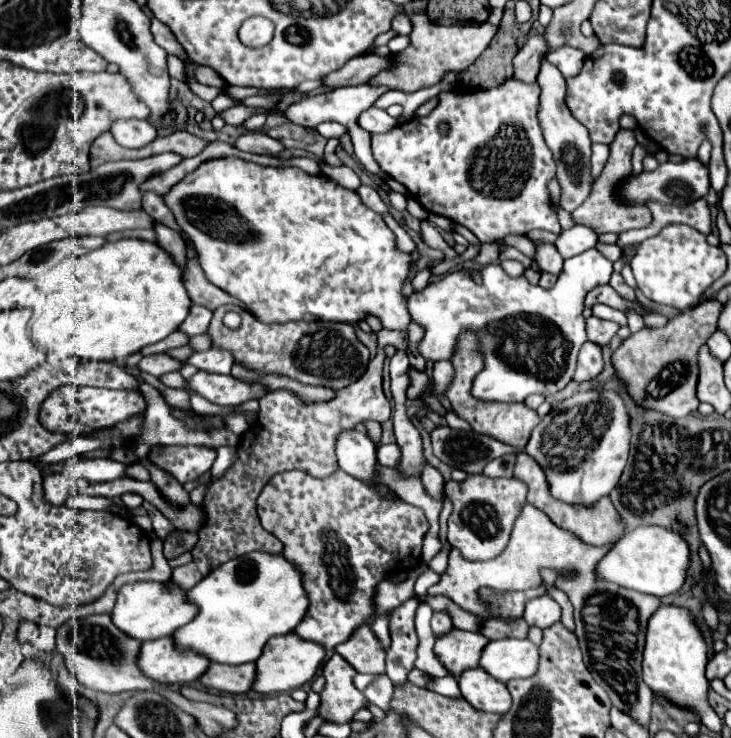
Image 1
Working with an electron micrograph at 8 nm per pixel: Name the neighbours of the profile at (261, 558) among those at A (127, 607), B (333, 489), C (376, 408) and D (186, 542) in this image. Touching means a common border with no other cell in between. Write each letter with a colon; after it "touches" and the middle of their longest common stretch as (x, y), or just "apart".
A: touches (193, 617)
B: touches (303, 586)
C: touches (232, 559)
D: apart

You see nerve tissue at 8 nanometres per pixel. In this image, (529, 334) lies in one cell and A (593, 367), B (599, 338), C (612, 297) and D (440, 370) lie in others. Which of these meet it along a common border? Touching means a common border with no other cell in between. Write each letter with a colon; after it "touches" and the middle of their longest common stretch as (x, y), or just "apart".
A: touches (576, 362)
B: touches (585, 330)
C: touches (592, 289)
D: touches (441, 359)

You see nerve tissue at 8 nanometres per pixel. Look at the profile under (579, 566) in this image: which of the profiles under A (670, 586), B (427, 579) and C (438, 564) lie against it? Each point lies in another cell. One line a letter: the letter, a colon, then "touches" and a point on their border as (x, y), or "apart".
A: touches (603, 557)
B: touches (433, 585)
C: touches (448, 562)

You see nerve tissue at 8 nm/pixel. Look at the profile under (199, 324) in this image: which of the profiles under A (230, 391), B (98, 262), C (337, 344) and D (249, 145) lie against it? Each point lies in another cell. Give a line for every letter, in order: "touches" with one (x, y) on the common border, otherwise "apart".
A: apart
B: touches (185, 317)
C: touches (210, 321)
D: apart

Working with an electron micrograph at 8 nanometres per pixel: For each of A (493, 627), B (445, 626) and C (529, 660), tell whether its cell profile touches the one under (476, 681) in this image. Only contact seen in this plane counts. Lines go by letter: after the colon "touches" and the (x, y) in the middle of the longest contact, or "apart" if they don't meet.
A: apart
B: apart
C: touches (492, 675)

